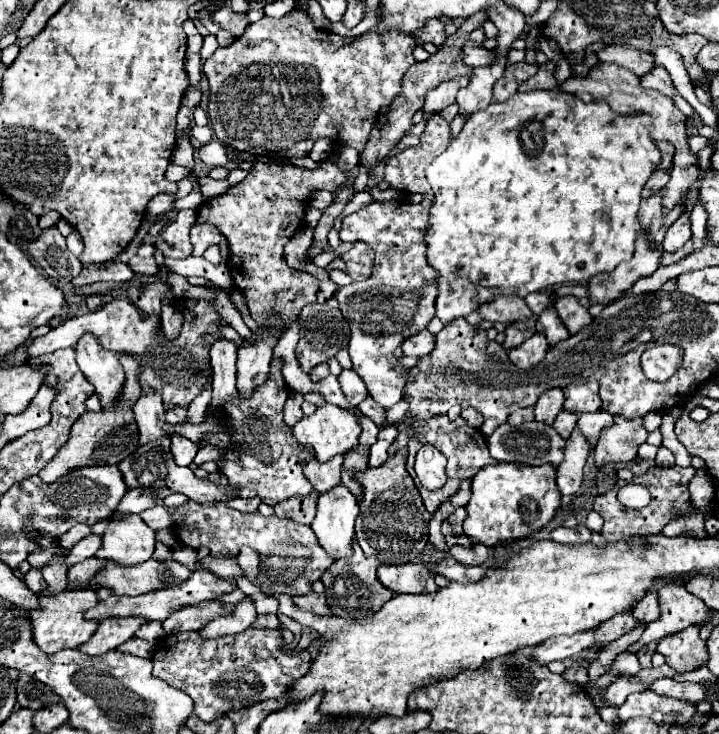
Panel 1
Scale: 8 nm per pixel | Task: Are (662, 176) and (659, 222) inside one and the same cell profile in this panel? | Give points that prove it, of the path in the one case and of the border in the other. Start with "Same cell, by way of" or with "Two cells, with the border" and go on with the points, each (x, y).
Two cells, with the border (642, 200), (648, 199), (648, 197), (651, 197), (652, 195), (654, 195), (654, 193), (663, 190)

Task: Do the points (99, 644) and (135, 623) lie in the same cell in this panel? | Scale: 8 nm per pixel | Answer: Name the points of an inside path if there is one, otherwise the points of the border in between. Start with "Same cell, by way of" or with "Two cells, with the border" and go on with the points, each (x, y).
Same cell, by way of (100, 644)

